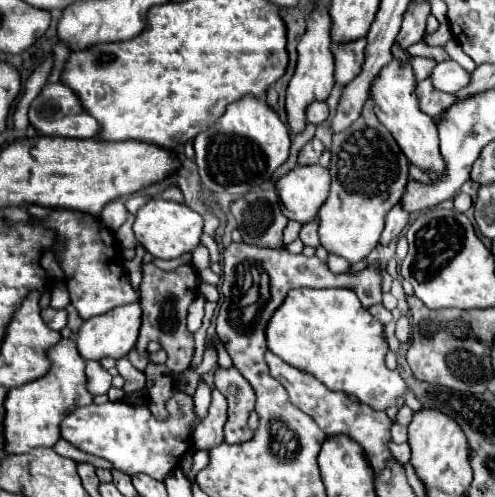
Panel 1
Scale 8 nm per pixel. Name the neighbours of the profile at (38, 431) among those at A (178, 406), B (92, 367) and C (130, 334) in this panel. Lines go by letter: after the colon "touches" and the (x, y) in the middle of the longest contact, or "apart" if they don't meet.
A: touches (65, 415)
B: touches (85, 380)
C: touches (77, 349)

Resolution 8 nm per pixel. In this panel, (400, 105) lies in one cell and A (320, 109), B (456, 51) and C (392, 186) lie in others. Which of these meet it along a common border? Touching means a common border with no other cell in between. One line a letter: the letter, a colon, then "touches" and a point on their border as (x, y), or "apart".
A: apart
B: apart
C: touches (388, 131)

